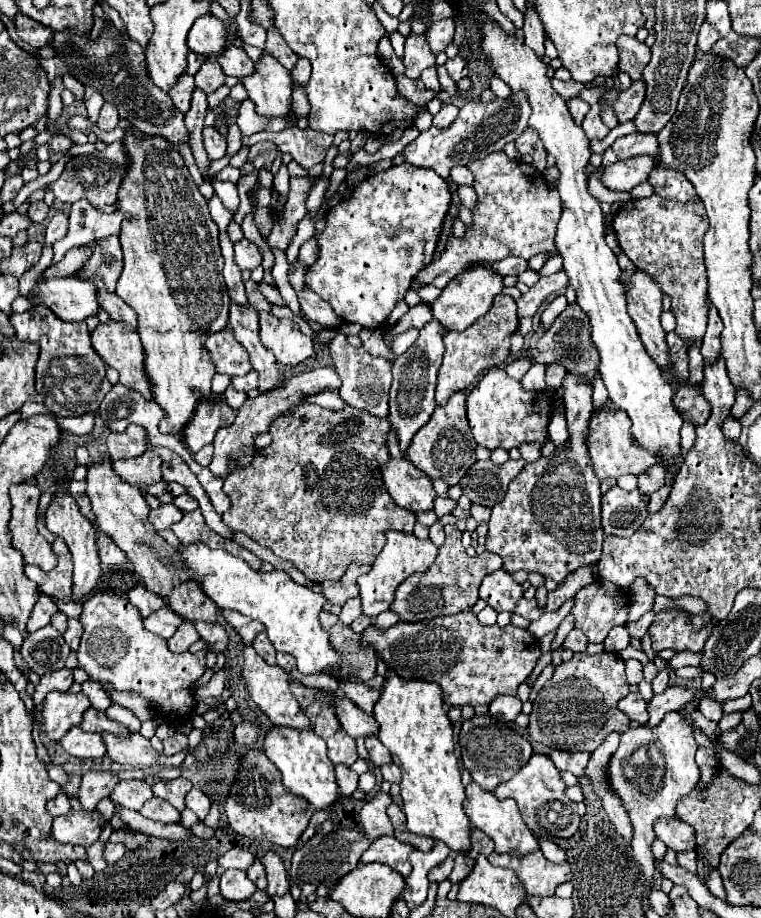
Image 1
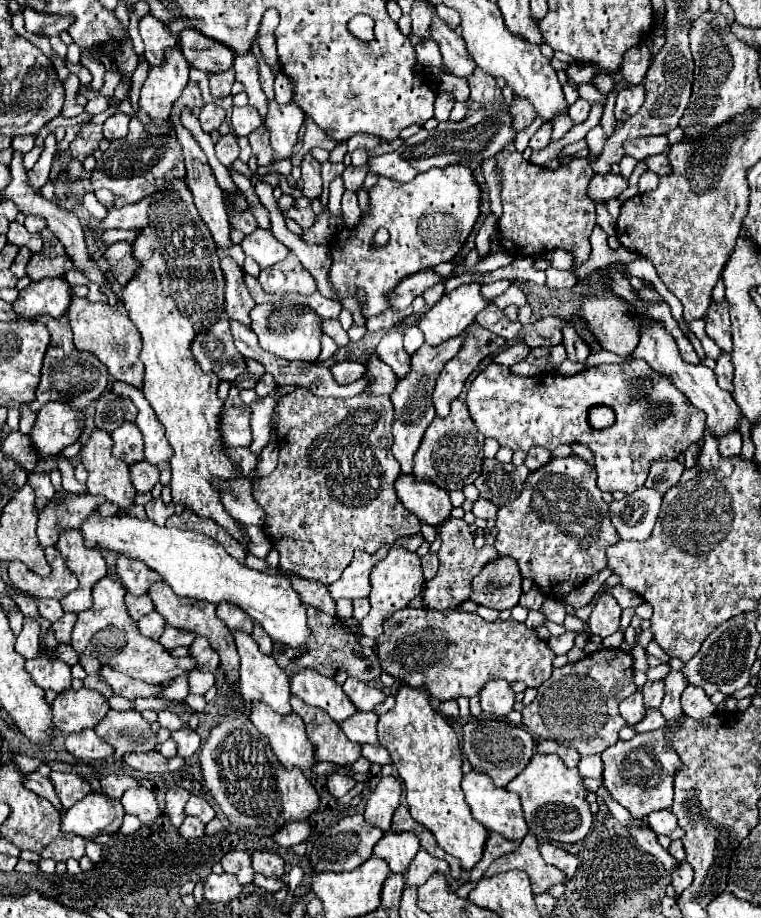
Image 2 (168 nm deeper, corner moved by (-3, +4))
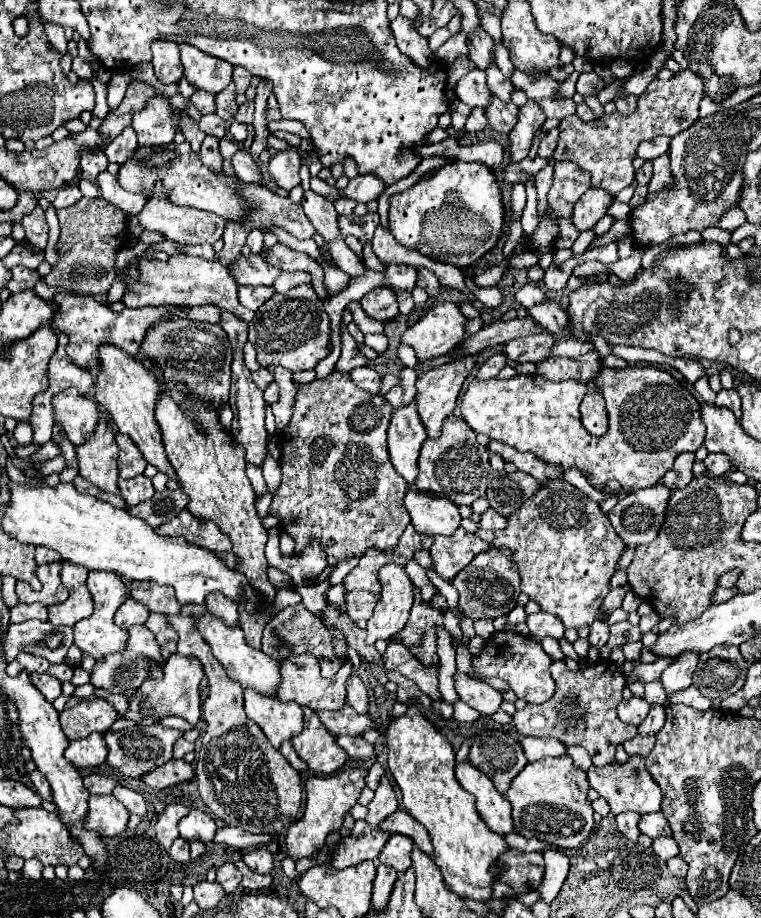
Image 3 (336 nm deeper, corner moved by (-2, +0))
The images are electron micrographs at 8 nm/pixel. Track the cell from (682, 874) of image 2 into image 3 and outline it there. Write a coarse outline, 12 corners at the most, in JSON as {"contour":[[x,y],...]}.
{"contour":[[680,858],[667,862],[672,876],[686,878],[688,865]]}

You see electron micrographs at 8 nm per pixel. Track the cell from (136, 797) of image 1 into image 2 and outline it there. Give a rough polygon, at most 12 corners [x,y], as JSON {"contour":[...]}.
{"contour":[[125,774],[99,776],[105,796],[123,796],[127,788],[139,786]]}

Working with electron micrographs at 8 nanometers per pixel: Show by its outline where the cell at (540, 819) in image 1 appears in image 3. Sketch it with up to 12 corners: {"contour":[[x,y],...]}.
{"contour":[[570,756],[526,764],[512,780],[516,832],[578,848],[594,810]]}

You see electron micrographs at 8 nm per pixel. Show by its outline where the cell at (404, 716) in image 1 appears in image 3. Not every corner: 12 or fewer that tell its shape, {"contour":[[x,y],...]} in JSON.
{"contour":[[414,704],[388,768],[452,892],[486,902],[506,842],[458,786],[454,750]]}

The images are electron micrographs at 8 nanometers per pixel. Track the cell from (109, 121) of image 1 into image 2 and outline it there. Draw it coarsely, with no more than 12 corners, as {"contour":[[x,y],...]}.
{"contour":[[117,112],[103,124],[109,142],[125,138],[131,116]]}

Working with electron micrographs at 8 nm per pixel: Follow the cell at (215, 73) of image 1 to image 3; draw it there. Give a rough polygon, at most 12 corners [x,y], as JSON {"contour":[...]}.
{"contour":[[230,82],[216,94],[216,114],[230,122],[236,112],[236,90]]}

